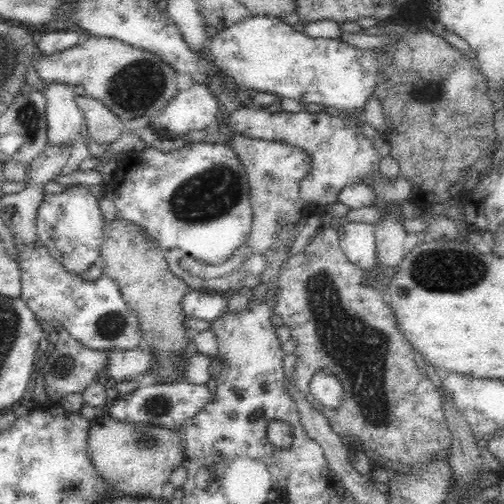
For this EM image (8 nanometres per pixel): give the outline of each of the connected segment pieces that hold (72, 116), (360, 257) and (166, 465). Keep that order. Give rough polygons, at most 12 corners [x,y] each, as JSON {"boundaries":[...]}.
{"boundaries":[[[47,83],[48,144],[74,145],[83,116],[74,85]],[[373,224],[336,225],[346,258],[375,272]],[[96,417],[98,475],[132,497],[159,495],[185,464],[179,431]]]}

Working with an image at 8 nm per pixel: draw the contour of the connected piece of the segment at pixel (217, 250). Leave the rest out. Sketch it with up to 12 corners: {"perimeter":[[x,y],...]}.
{"perimeter":[[227,142],[132,151],[108,188],[190,290],[262,283],[264,253],[209,282],[247,242],[248,173]]}

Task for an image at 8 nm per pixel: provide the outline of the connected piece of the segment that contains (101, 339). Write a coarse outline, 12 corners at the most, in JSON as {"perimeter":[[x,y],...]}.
{"perimeter":[[15,240],[21,291],[38,321],[92,350],[143,347],[120,286],[68,271]]}

